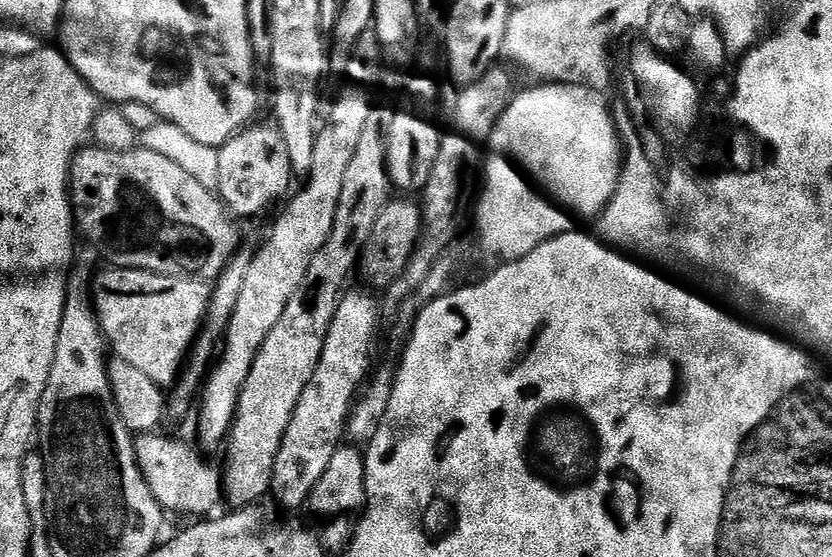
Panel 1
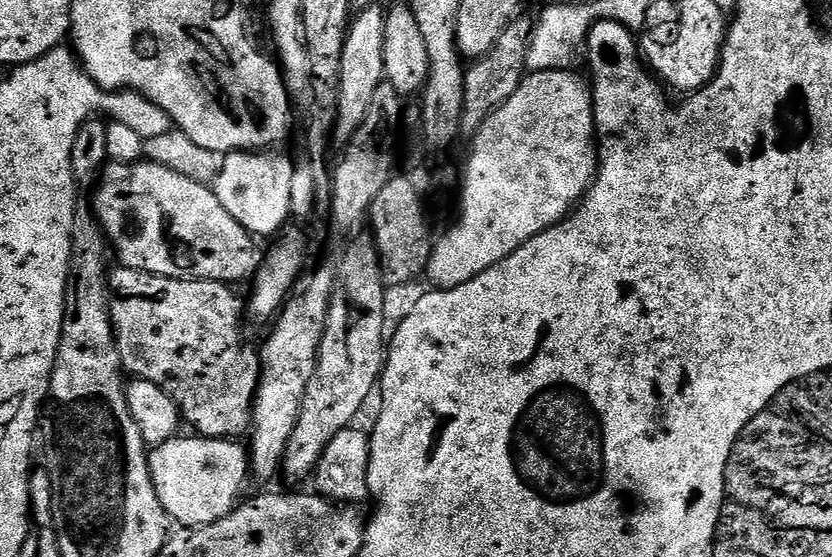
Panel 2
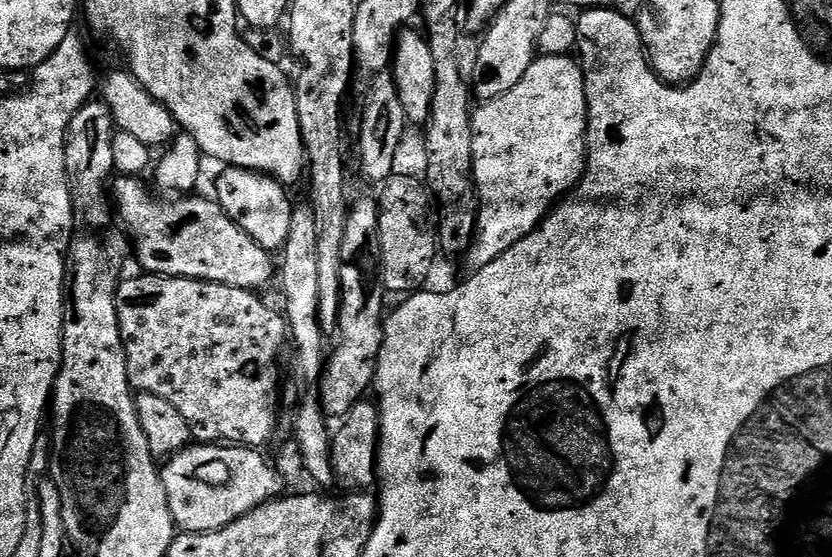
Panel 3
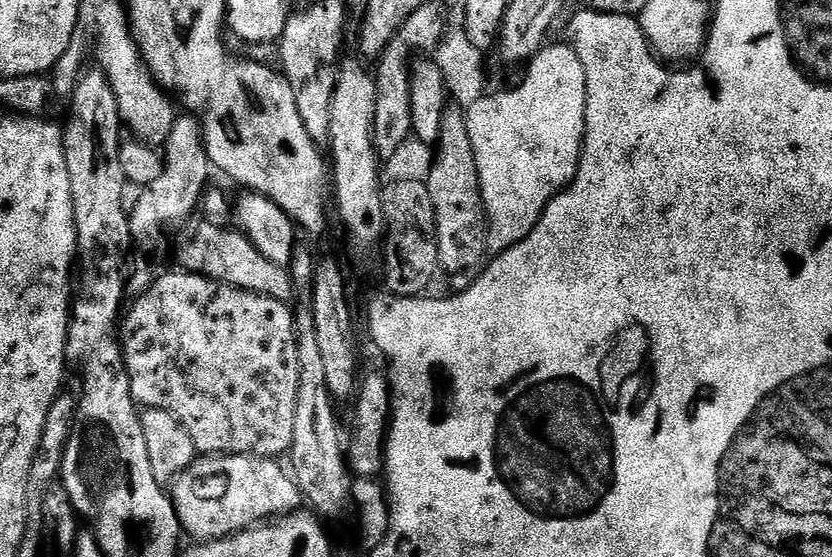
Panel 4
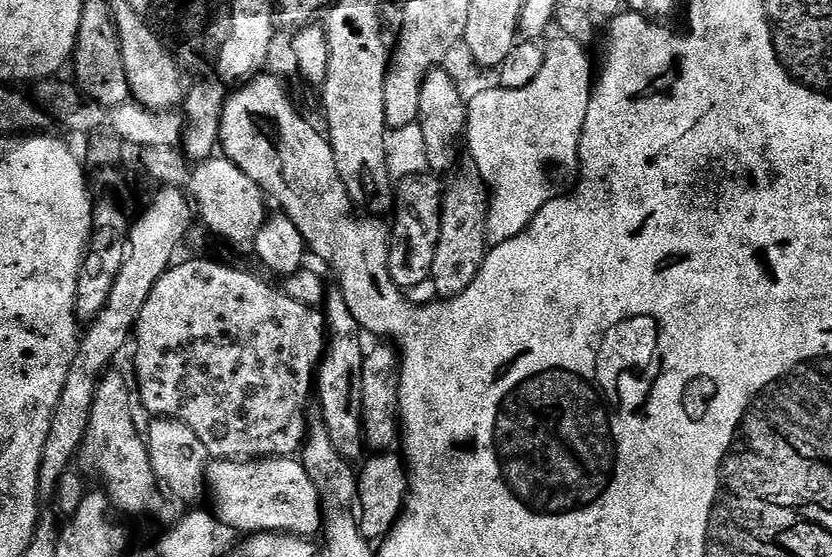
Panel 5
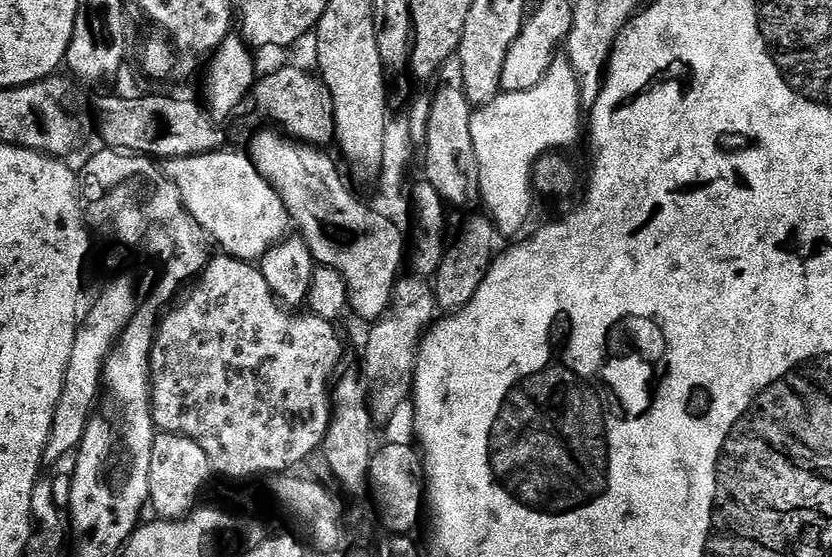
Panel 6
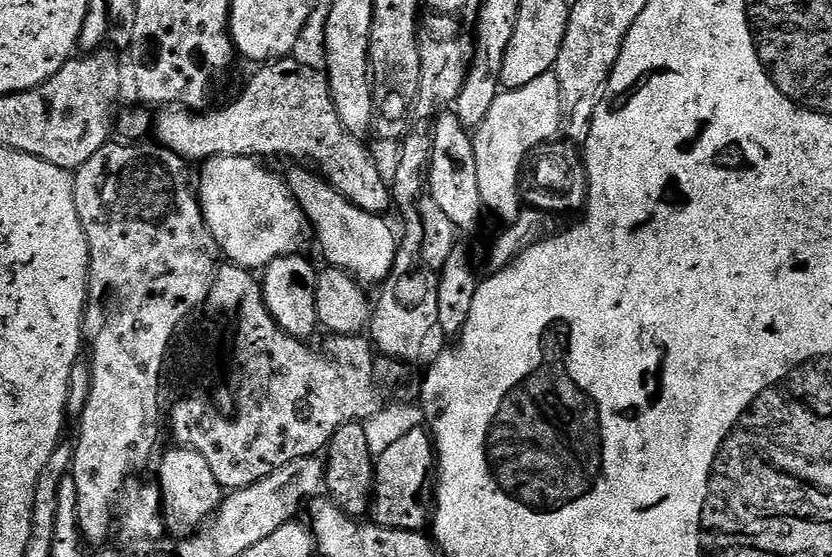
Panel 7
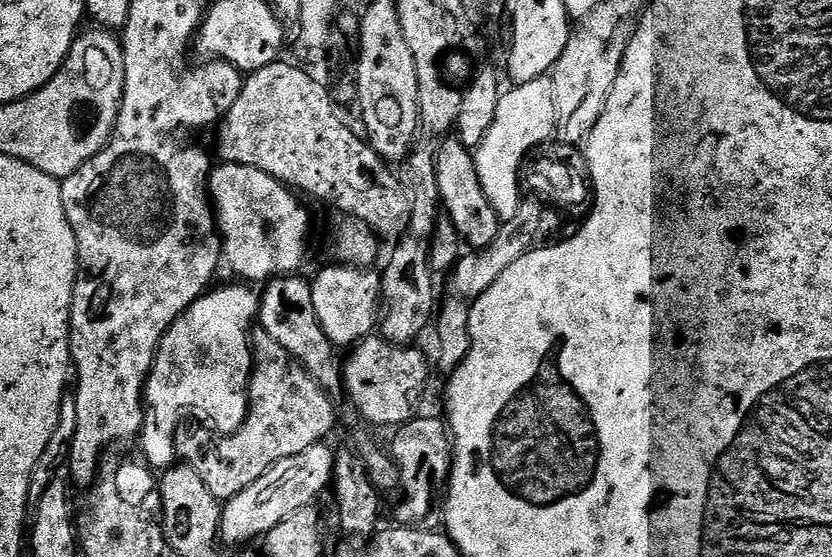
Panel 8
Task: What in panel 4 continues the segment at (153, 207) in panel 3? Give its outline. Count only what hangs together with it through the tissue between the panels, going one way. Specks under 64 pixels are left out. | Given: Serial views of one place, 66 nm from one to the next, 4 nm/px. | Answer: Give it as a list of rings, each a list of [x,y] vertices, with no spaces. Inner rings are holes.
[[[192,218],[183,225],[184,228],[176,236],[176,260],[181,269],[189,272],[201,272],[211,276],[213,280],[225,280],[228,284],[259,293],[260,296],[270,296],[285,302],[291,301],[294,283],[289,269],[282,264],[270,262],[258,251],[243,231],[227,232],[219,228],[212,218],[196,220]]]

